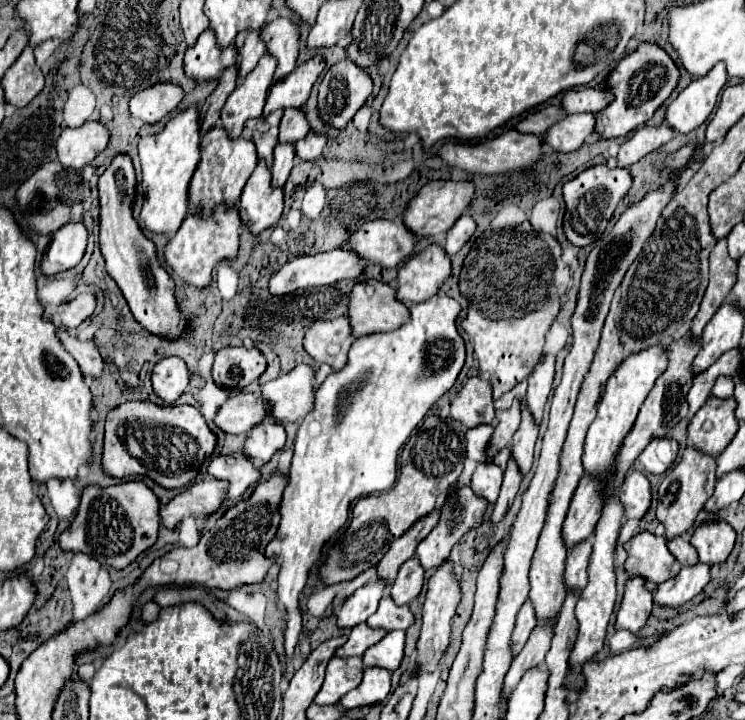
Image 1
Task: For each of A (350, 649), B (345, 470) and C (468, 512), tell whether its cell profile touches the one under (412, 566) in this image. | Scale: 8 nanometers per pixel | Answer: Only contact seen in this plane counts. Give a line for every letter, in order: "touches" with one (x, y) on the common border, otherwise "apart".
A: apart
B: apart
C: touches (420, 562)

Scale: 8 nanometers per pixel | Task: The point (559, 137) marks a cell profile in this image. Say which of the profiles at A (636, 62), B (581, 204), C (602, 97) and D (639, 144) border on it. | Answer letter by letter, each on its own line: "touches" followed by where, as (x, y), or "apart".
A: touches (594, 124)
B: apart
C: touches (580, 112)
D: apart

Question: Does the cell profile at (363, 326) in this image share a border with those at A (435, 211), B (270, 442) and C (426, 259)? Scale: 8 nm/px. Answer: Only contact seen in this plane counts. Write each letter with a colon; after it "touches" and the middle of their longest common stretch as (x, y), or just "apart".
A: apart
B: apart
C: touches (396, 298)

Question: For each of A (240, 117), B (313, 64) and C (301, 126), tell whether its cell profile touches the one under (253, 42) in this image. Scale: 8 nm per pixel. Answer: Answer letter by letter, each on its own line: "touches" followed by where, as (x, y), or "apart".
A: touches (254, 66)
B: apart
C: apart

